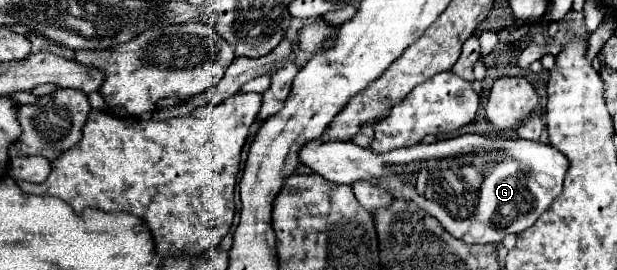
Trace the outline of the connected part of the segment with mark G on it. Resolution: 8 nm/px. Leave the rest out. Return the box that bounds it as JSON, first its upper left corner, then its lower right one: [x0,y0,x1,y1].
[299,133,567,243]

